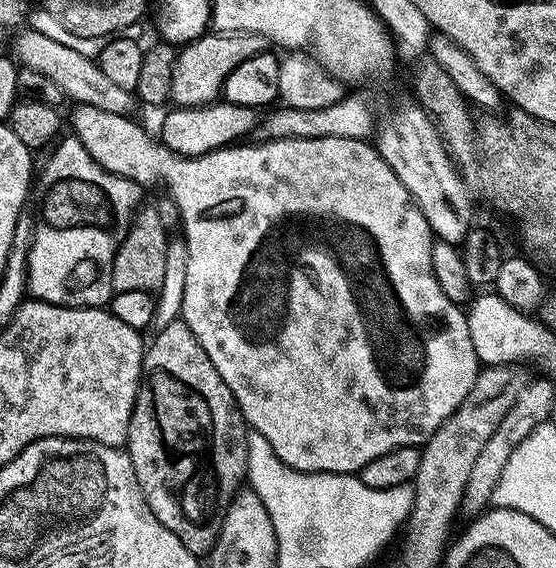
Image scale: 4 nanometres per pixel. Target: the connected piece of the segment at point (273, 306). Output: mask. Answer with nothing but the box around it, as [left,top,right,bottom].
[70,103,481,475]

